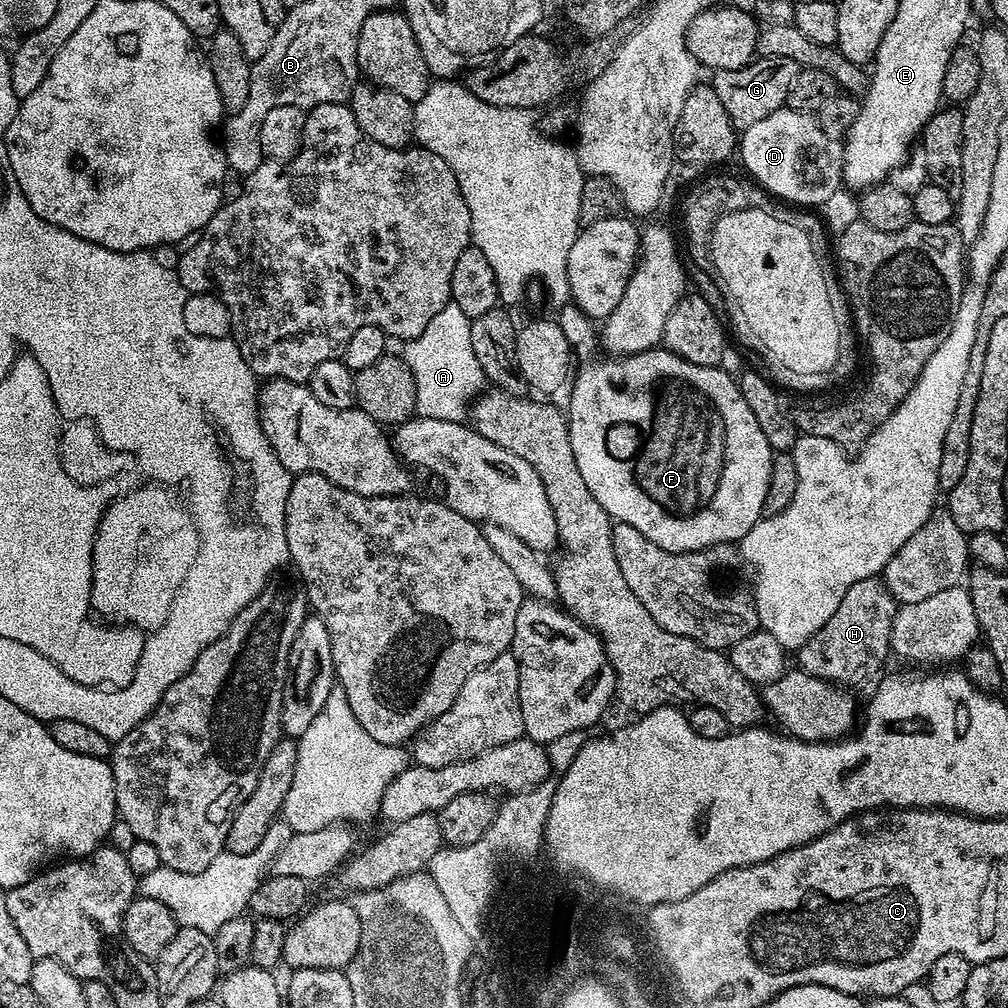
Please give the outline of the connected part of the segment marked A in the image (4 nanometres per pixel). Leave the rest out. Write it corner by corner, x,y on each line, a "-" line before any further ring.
449,303
426,325
418,338
403,345
402,358
414,374
416,410
426,418
463,421
469,415
470,405
485,387
484,371
474,358
474,342
470,342
471,320
458,306

